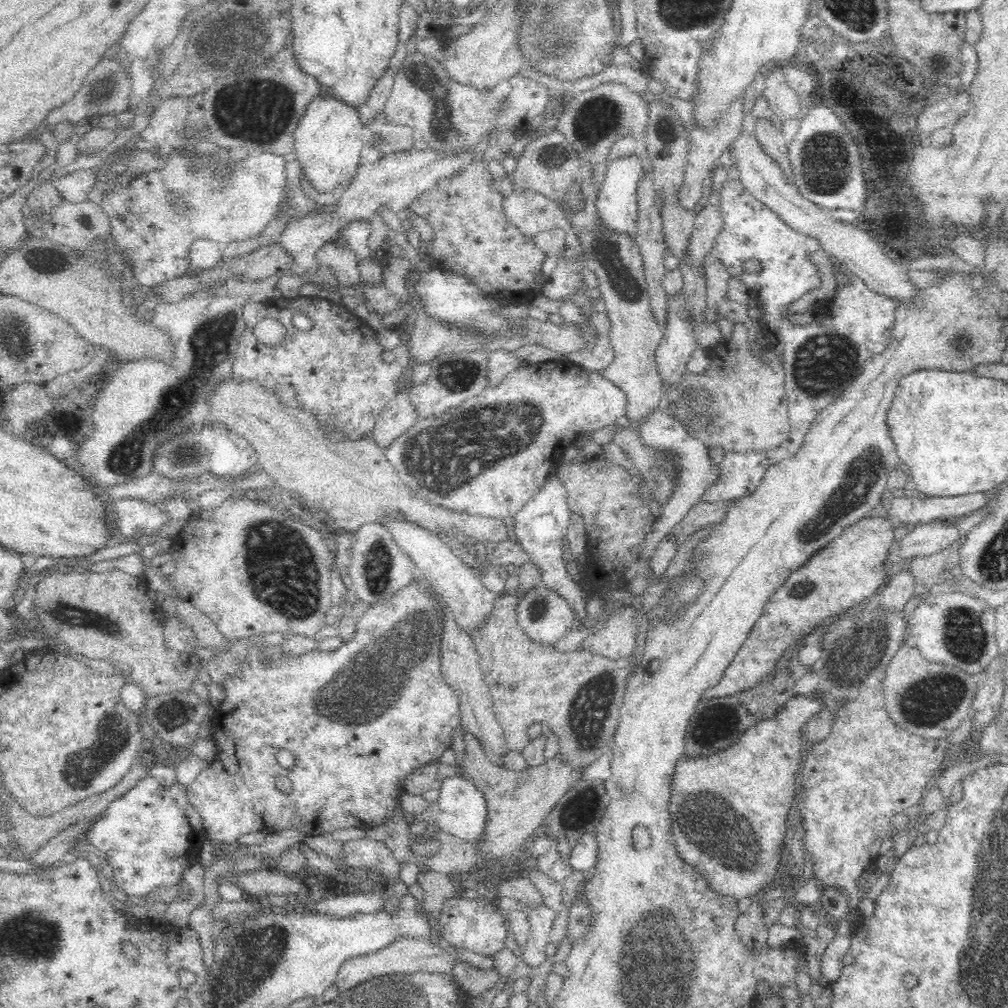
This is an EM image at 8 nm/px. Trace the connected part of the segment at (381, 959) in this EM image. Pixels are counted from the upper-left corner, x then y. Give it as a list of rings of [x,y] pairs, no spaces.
[[[400,937],[388,946],[359,957],[351,958],[342,964],[338,971],[335,984],[340,993],[353,989],[368,979],[385,979],[389,974],[412,974],[415,972],[452,972],[452,962],[466,964],[467,962],[458,960],[456,954],[430,943],[430,940],[418,939],[414,937]]]

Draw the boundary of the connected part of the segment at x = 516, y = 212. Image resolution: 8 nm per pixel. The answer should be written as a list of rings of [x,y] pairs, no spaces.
[[[518,188],[505,196],[503,212],[526,236],[534,236],[556,226],[572,226],[568,214],[559,208],[556,201],[532,189]]]

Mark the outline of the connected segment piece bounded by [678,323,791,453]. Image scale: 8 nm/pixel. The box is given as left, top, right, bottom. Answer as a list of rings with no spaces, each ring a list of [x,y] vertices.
[[[736,323],[733,326],[732,338],[724,340],[719,345],[706,350],[710,357],[710,366],[706,372],[692,373],[690,371],[682,374],[682,380],[678,385],[679,391],[684,392],[688,389],[704,389],[710,391],[712,395],[712,411],[714,411],[714,424],[706,428],[687,428],[683,424],[687,432],[700,441],[706,443],[708,447],[722,446],[726,453],[728,451],[736,451],[747,453],[748,451],[769,451],[771,448],[780,446],[789,438],[790,426],[788,416],[788,406],[786,406],[786,392],[784,392],[784,370],[782,364],[778,362],[779,356],[772,350],[768,350],[764,356],[768,358],[768,362],[764,363],[759,357],[751,352],[750,342],[748,342],[748,328],[743,323]]]

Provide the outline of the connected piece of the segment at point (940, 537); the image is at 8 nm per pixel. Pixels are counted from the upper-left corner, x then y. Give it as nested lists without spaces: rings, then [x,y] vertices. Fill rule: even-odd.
[[[934,522],[917,525],[898,542],[892,544],[884,564],[899,564],[903,559],[925,557],[956,547],[963,534],[958,527]]]

